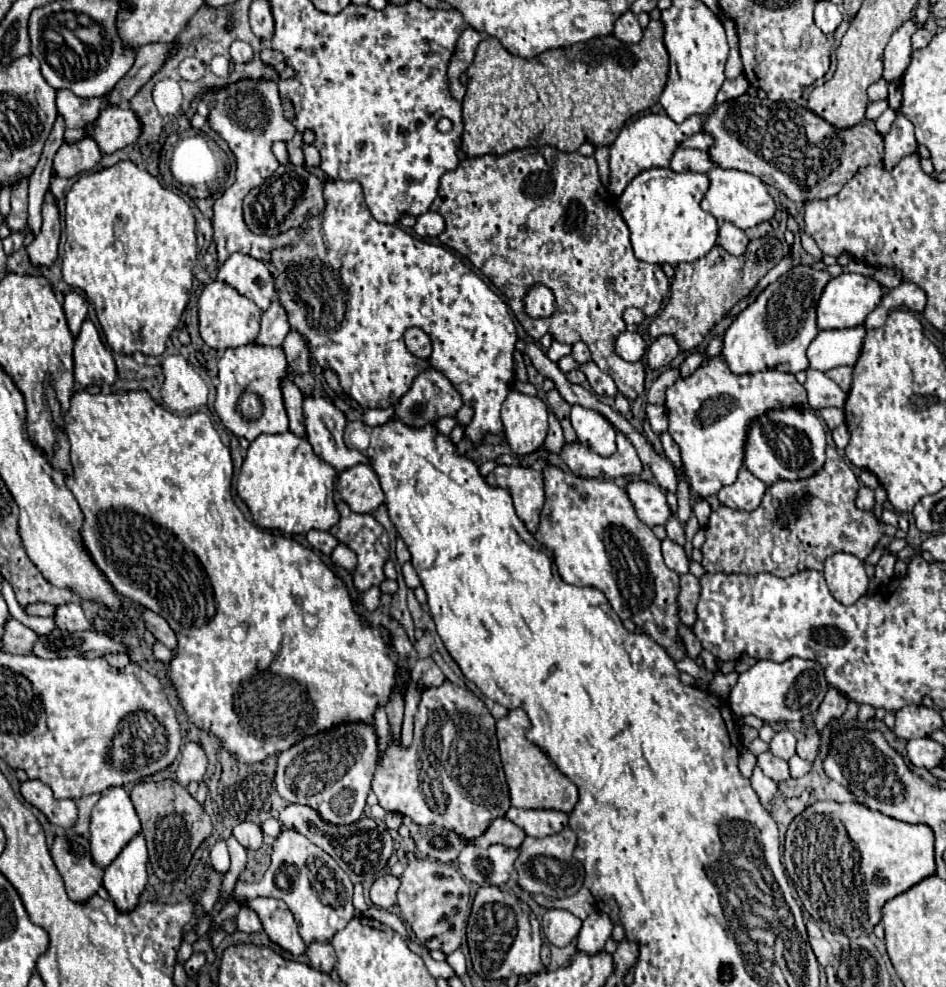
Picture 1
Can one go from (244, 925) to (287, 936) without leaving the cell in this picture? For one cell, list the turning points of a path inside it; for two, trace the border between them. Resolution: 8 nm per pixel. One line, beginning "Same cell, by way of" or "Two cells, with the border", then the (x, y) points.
Two cells, with the border (246, 901), (246, 905), (259, 915), (263, 930)

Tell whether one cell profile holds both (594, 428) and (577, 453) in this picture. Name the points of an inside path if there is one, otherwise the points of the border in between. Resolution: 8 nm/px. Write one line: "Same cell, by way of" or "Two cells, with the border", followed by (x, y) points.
Two cells, with the border (576, 439), (579, 439), (579, 442), (582, 442), (595, 454), (609, 457), (616, 452), (616, 435), (618, 431)

